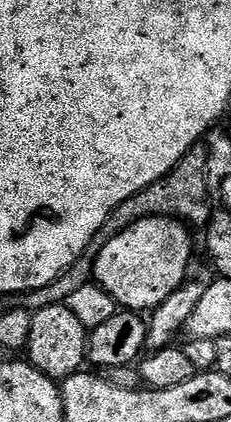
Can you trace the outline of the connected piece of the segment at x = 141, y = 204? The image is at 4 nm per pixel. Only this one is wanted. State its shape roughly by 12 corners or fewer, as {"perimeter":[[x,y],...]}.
{"perimeter":[[192,148],[173,171],[128,197],[59,279],[25,292],[48,309],[91,282],[100,249],[144,217],[191,228],[211,222],[208,153]]}

